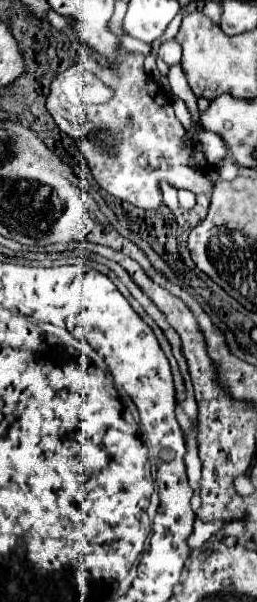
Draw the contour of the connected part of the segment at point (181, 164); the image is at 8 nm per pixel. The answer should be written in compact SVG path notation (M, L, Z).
M141 53L125 55L117 65L117 77L107 65L95 65L93 73L113 89L113 97L107 103L87 103L77 99L67 85L51 85L47 109L59 129L79 143L101 189L135 207L157 209L163 203L157 181L167 181L177 189L193 189L195 193L209 193L213 185L209 185L207 169L197 173L187 167L191 147L181 147L183 125L175 117L165 93L161 93L159 83L145 73L143 59Z

